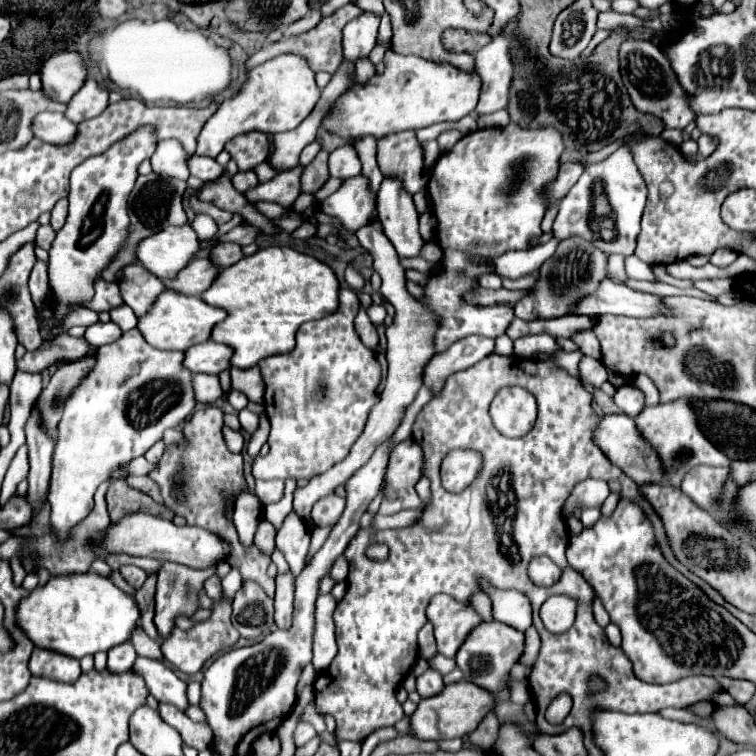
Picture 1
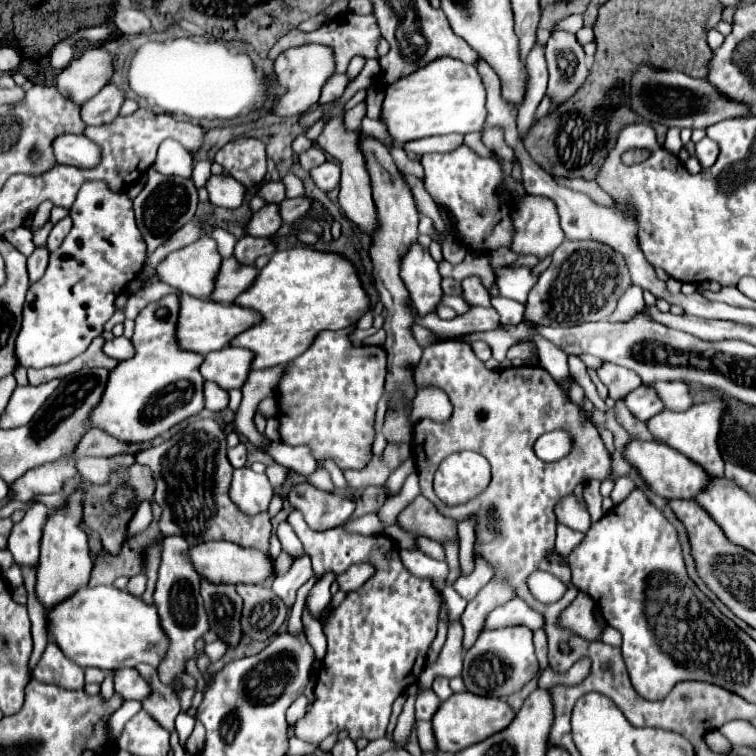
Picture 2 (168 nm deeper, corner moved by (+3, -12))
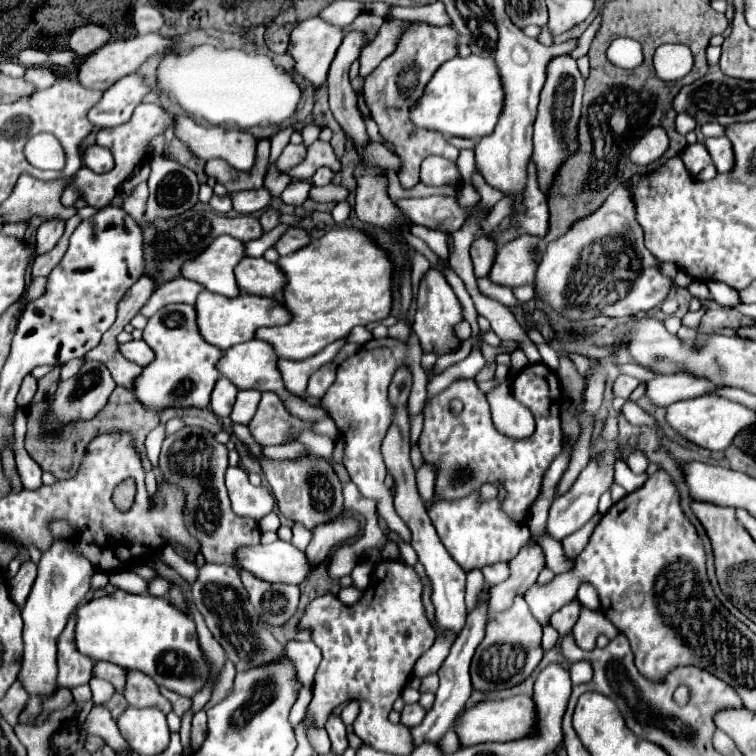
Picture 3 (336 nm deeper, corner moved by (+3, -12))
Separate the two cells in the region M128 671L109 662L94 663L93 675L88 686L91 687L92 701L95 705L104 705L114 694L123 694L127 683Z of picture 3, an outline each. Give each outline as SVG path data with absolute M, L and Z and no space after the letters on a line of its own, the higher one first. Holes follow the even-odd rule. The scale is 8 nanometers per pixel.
M96 662L94 663L93 674L98 676L99 679L108 681L115 687L117 693L123 694L127 683L128 671L126 668L120 668L120 666L109 662Z
M92 675L88 686L91 687L93 695L92 701L95 705L104 705L106 702L116 694L115 687L112 686L108 681L99 679L98 676Z

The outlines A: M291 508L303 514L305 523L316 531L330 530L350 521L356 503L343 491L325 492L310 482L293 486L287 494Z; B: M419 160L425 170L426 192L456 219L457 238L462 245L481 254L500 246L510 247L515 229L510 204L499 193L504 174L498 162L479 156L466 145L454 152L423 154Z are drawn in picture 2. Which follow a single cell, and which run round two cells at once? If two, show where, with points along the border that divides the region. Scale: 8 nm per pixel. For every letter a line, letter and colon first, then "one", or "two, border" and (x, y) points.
A: one
B: one

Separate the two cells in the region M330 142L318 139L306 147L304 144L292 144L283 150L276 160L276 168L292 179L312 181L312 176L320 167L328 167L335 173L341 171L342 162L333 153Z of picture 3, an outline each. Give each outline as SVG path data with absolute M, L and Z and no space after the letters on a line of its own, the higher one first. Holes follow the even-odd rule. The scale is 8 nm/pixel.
M321 139L315 140L308 147L303 162L294 168L290 168L289 171L286 171L286 174L292 179L311 182L312 176L315 175L315 171L320 167L328 167L335 173L339 173L342 162L336 158L333 152L330 142Z
M289 143L283 150L281 156L278 157L279 159L276 160L276 168L283 173L286 173L290 168L298 166L298 164L303 162L304 156L307 154L307 149L308 147L304 146L304 144L295 145Z

